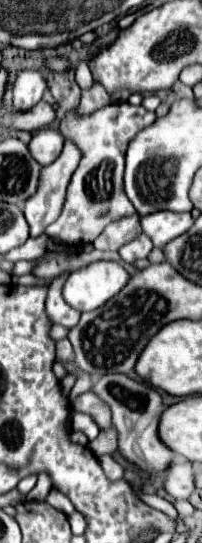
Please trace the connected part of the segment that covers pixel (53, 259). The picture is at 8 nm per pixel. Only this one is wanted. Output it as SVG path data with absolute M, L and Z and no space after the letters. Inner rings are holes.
M92 250L92 252L58 252L58 254L50 254L46 252L42 258L34 260L34 266L30 270L32 276L36 278L56 278L62 270L76 270L76 268L82 268L90 262L96 262L96 260L114 260L114 262L122 262L122 258L118 256L118 252L98 252L98 250Z

